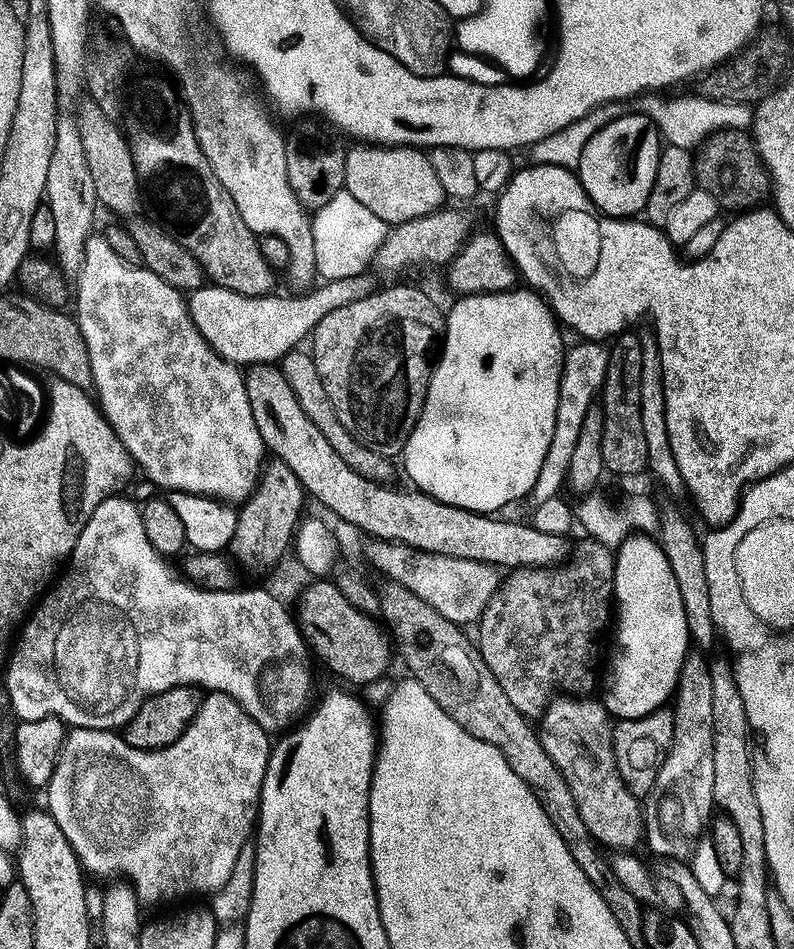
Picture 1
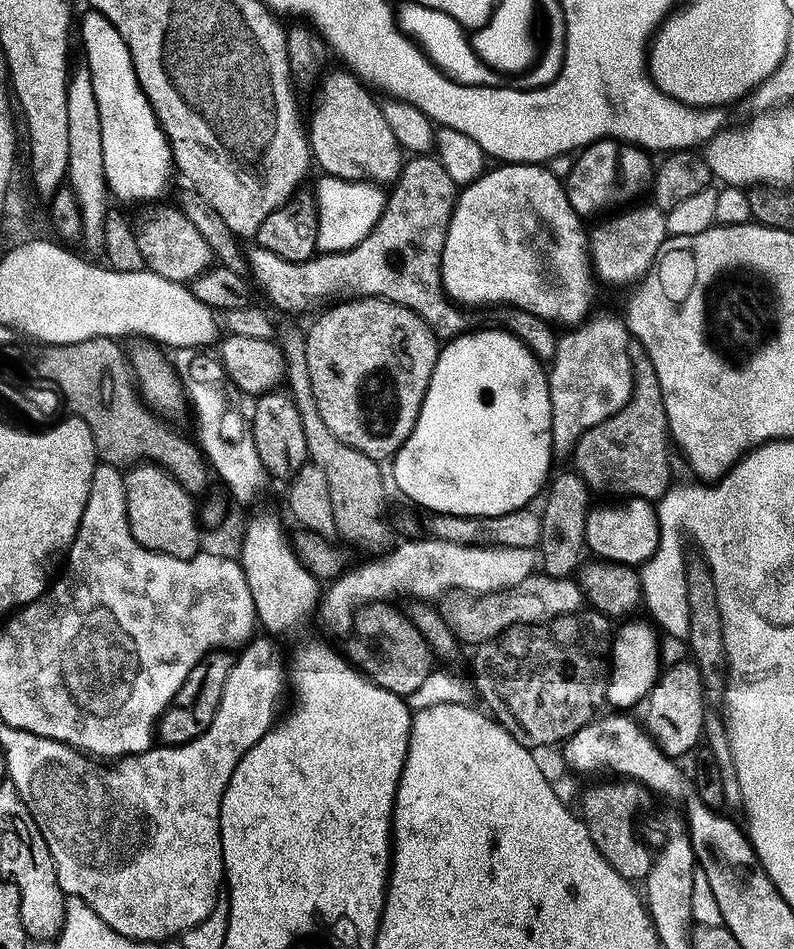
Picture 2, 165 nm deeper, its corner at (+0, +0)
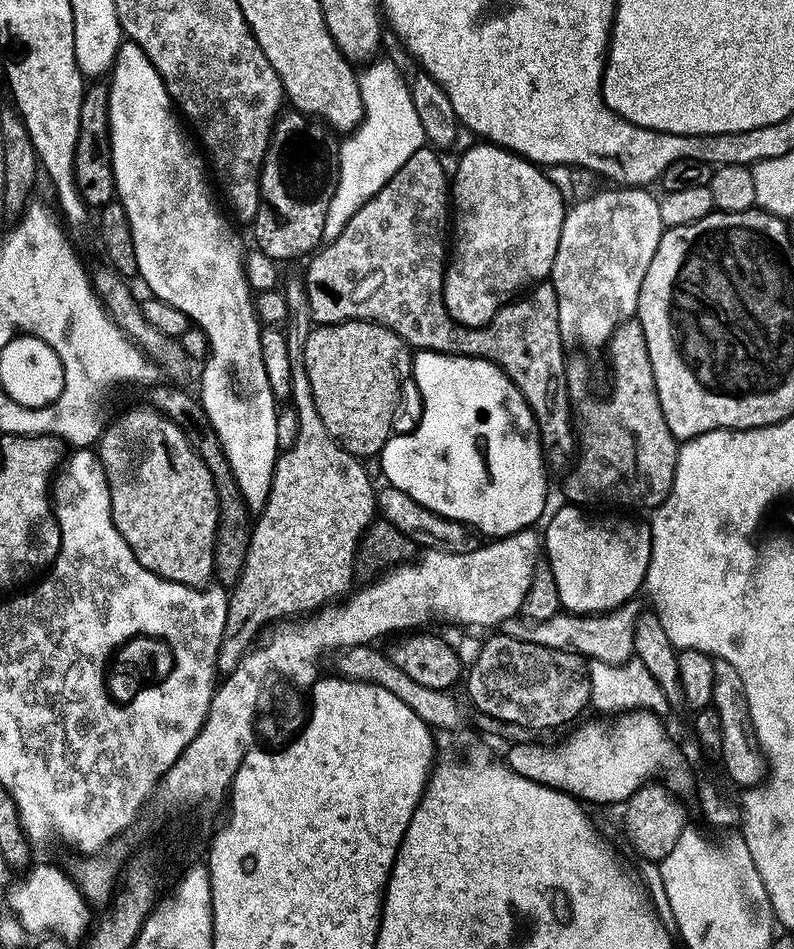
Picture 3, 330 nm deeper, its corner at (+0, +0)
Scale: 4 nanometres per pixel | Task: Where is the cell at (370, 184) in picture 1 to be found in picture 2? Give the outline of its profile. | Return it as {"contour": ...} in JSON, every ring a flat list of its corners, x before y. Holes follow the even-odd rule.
{"contour":[[347,70,332,72,320,84,320,97,316,100,316,109,312,112,312,121,309,119,306,124,308,134,308,146,312,153,312,159,318,165,320,172,337,176,343,180,363,180,379,184,381,186,391,185,400,179,400,172,404,168,406,153,401,148,394,133,390,130,380,104,375,101,367,87,362,81,353,76]]}

